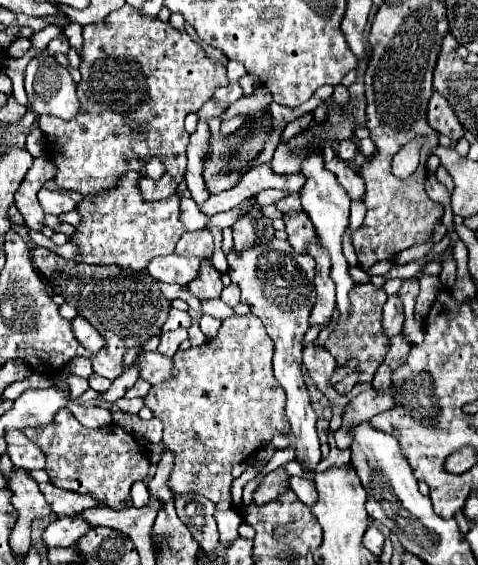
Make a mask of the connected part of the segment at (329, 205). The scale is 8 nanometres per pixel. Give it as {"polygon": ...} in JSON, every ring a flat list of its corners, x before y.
{"polygon":[[310,154,310,158,304,160,302,174,308,178,304,188,300,190,302,208,304,208,304,212,308,214,308,218,312,220,312,224,316,228,320,246,328,252,328,256,332,260,330,276,336,284,336,306,338,306,338,312,340,312,338,318,346,320,348,318,348,308,350,308,350,292,356,286,352,276,348,274,348,262,342,254,342,238,344,238,344,232,348,228,348,214,350,214,350,198,344,192,344,188,340,188,336,176,330,170,324,168,324,160,322,160,320,154]]}

